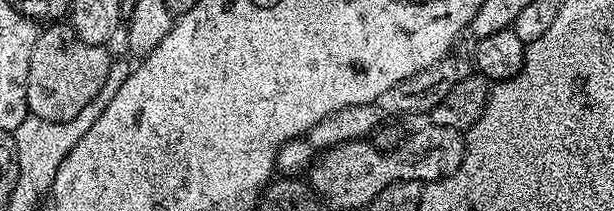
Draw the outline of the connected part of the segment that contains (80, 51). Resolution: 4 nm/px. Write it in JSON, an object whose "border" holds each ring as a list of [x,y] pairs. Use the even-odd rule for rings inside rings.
{"border":[[[55,21],[44,26],[37,45],[33,45],[33,57],[29,57],[28,112],[45,121],[73,121],[73,117],[97,97],[101,85],[105,85],[105,77],[109,77],[113,55],[107,50],[106,46],[81,41],[70,22]]]}

